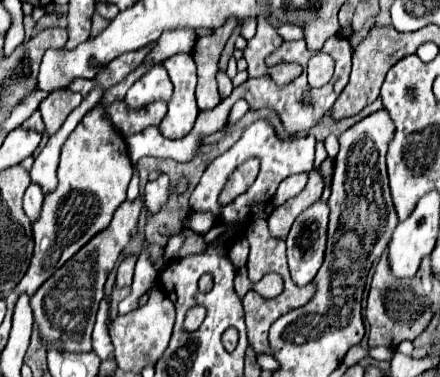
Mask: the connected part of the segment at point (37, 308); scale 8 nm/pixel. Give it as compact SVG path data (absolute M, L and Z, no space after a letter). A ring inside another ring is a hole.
M138 198L134 202L124 202L116 210L110 226L106 230L102 230L96 238L92 238L60 270L56 270L30 298L30 304L34 310L34 320L38 322L44 342L48 342L48 338L50 338L56 346L60 346L60 350L68 350L68 352L92 350L90 336L92 336L94 318L96 318L100 300L104 296L104 282L106 282L110 270L114 268L122 248L130 242L132 234L136 232L136 224L138 224L142 206L144 206L142 198Z

